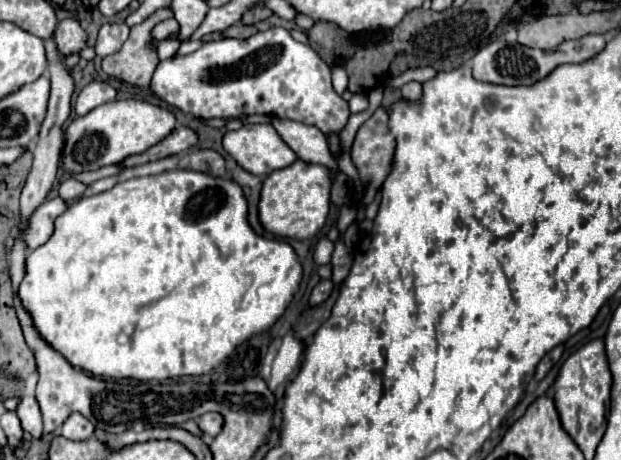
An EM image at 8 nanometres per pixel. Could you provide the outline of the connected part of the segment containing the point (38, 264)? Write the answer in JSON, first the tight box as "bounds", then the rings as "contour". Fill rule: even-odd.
{"bounds":[18,170,302,382],"contour":[[[168,170],[168,172],[162,172],[162,174],[156,174],[156,176],[144,176],[144,178],[130,178],[126,182],[118,182],[112,190],[106,190],[102,194],[96,194],[96,196],[82,196],[78,198],[72,206],[66,208],[64,214],[60,214],[56,220],[54,220],[54,234],[50,236],[50,240],[46,244],[42,244],[40,248],[36,248],[34,252],[30,252],[26,256],[26,274],[24,274],[24,280],[20,282],[20,288],[18,288],[18,296],[22,300],[22,306],[26,308],[26,312],[32,316],[32,322],[34,322],[34,328],[38,330],[38,334],[42,336],[42,340],[46,344],[50,344],[56,352],[60,352],[74,368],[82,368],[86,372],[90,372],[92,376],[98,376],[98,378],[112,378],[112,380],[118,380],[118,378],[136,378],[140,382],[148,382],[148,380],[166,380],[166,378],[176,378],[176,376],[200,376],[200,374],[206,374],[210,372],[212,368],[216,368],[228,354],[234,352],[234,348],[244,342],[246,338],[270,328],[278,316],[286,310],[286,306],[290,304],[294,292],[298,290],[298,284],[302,280],[302,266],[294,254],[294,250],[286,244],[286,242],[280,242],[280,240],[268,240],[268,238],[262,238],[258,234],[254,234],[254,230],[250,228],[248,220],[246,220],[246,214],[248,214],[248,206],[246,206],[246,198],[242,194],[242,188],[228,180],[228,178],[212,178],[208,174],[200,174],[200,172],[190,172],[190,170]]]}

